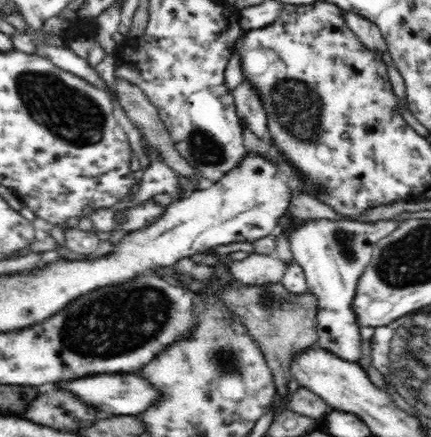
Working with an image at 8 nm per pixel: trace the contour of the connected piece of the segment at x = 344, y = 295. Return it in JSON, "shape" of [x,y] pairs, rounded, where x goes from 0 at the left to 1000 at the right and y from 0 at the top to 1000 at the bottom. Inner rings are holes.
{"shape":[[[914,499],[868,510],[733,501],[691,515],[677,510],[661,524],[680,597],[705,618],[715,664],[735,684],[735,794],[812,831],[833,831],[840,817],[838,744],[817,703],[831,643],[858,604],[868,561],[905,538],[928,510]]]}

